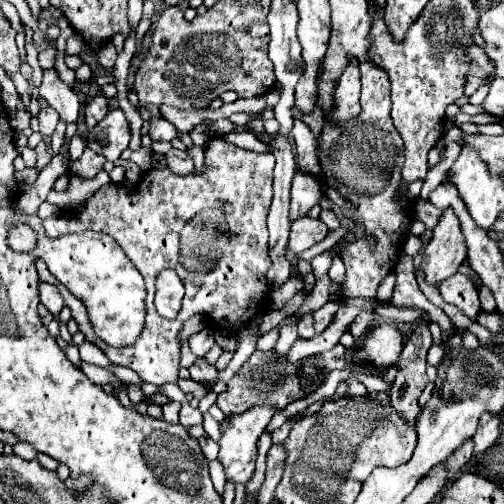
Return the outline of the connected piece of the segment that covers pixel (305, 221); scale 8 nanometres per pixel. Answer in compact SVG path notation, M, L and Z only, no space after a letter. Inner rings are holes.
M308 216L304 218L296 218L292 220L292 228L290 228L290 244L288 248L294 254L300 254L304 250L308 250L310 246L314 246L316 242L324 240L328 234L326 224L322 224L320 220L312 220Z

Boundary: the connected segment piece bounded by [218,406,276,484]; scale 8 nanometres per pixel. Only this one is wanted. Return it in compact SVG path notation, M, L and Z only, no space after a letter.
M258 406L258 408L252 408L244 414L238 414L238 416L230 416L222 420L222 436L218 440L220 444L220 452L218 452L218 460L222 462L224 466L224 472L226 472L226 478L230 482L242 482L246 484L252 474L254 474L254 462L256 462L256 442L260 438L260 434L264 432L266 424L270 422L270 418L276 414L274 408L270 406Z

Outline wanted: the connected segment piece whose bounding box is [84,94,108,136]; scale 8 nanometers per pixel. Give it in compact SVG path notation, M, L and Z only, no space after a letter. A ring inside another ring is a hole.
M96 94L86 106L84 106L84 116L86 116L86 136L88 132L108 114L108 100L102 96L102 94Z

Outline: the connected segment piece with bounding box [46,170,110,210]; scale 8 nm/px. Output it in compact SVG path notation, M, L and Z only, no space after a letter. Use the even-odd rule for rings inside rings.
M102 170L96 178L92 180L80 180L76 176L70 176L70 186L68 190L62 193L56 193L55 190L51 190L47 196L47 201L50 204L58 204L62 208L70 208L70 210L76 210L80 202L84 202L86 198L90 198L100 186L108 184L110 182L110 176ZM68 200L68 202L64 202Z

